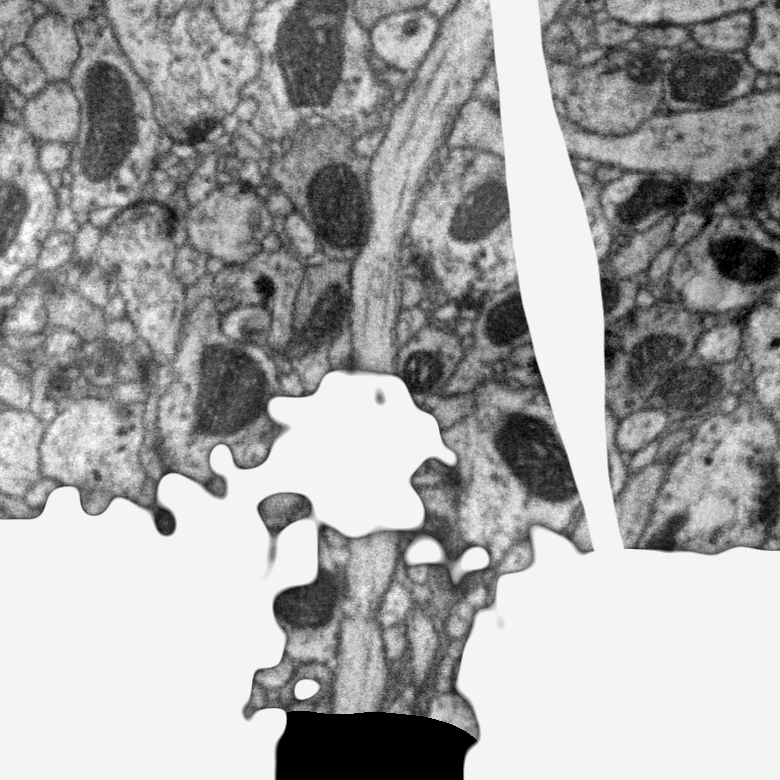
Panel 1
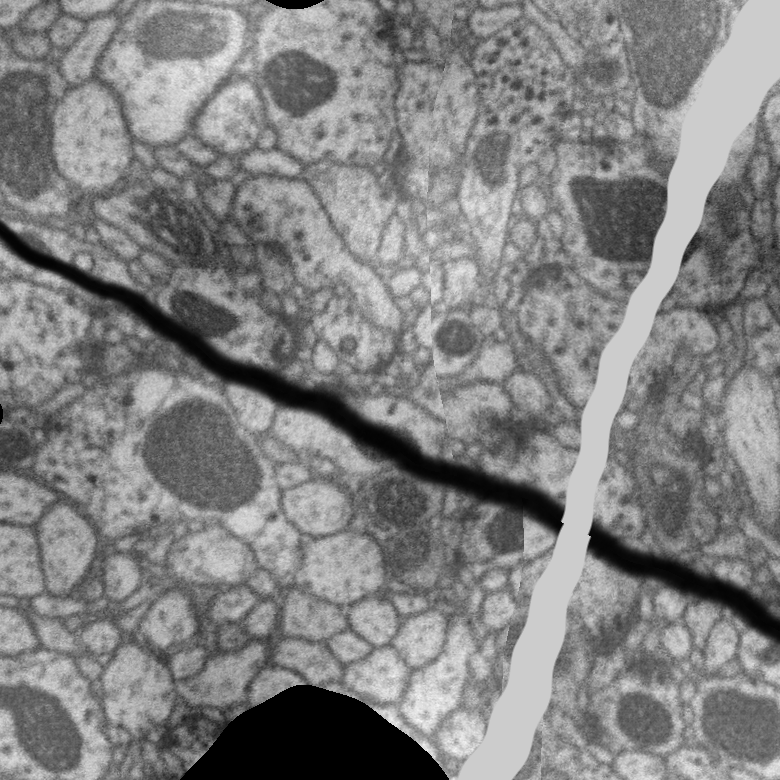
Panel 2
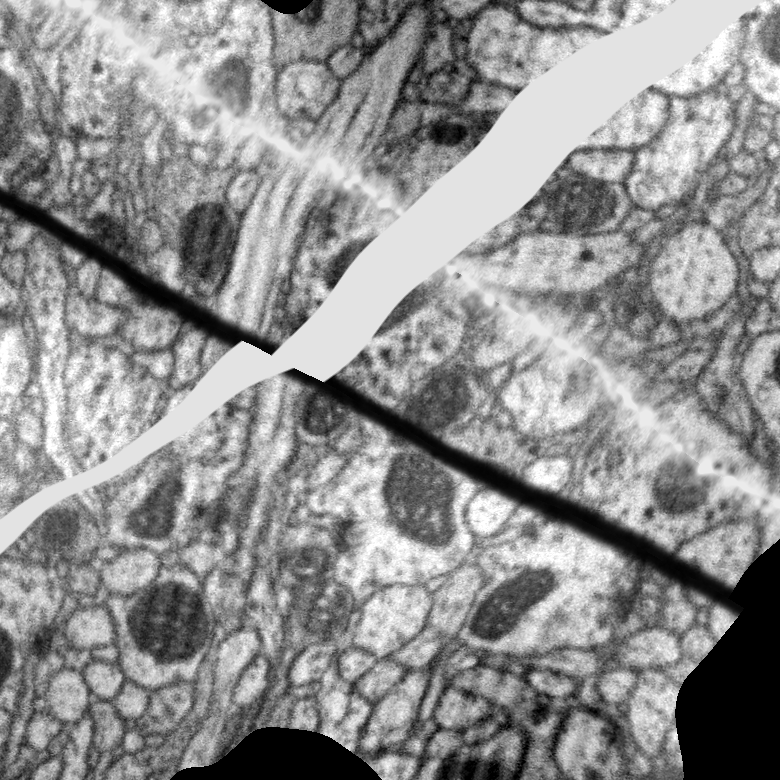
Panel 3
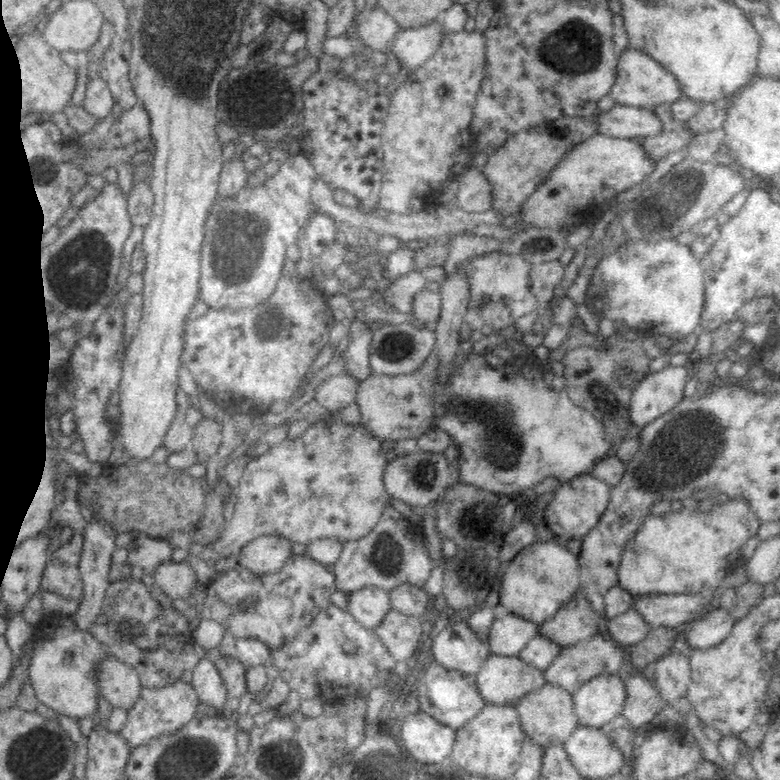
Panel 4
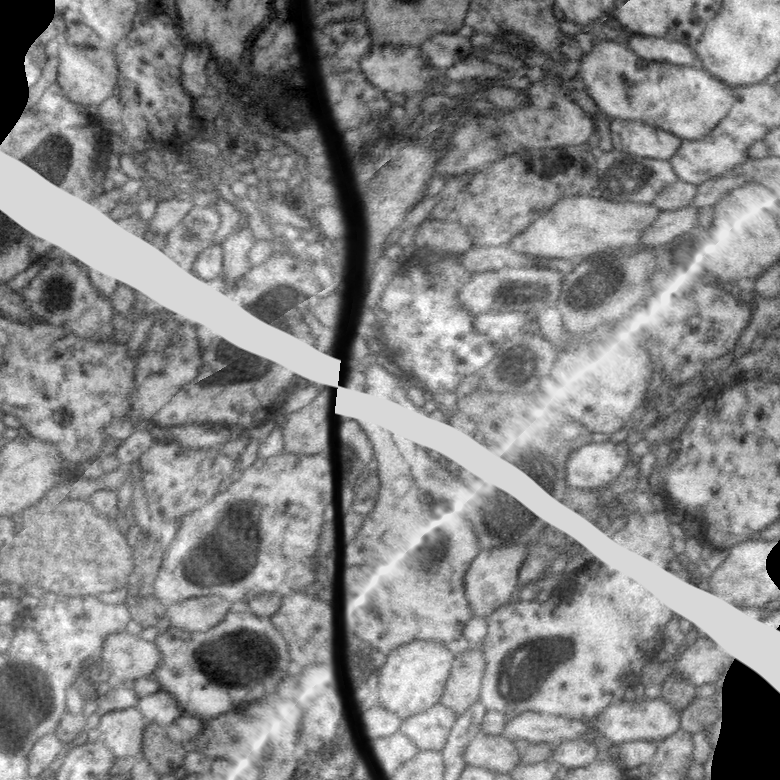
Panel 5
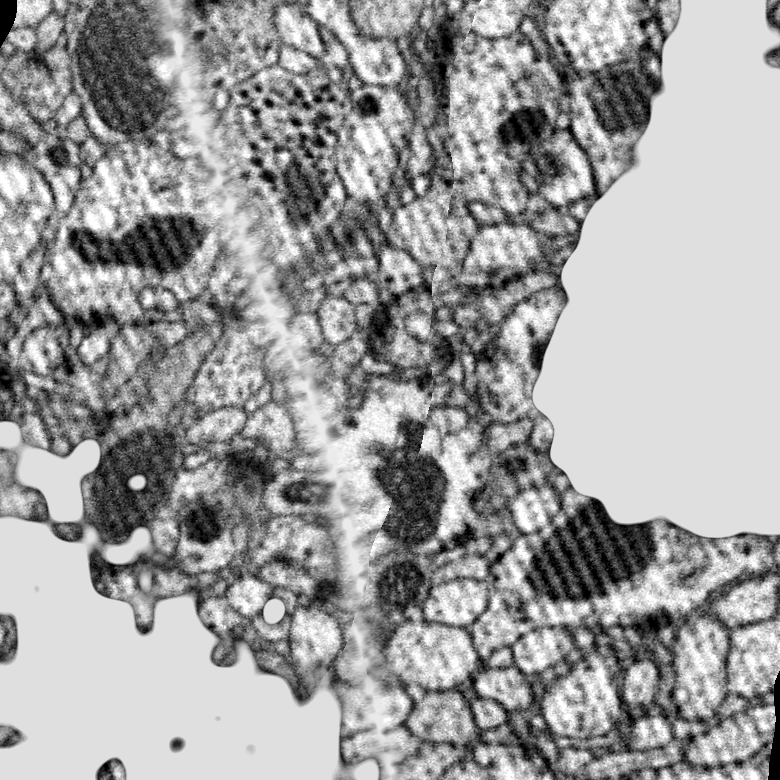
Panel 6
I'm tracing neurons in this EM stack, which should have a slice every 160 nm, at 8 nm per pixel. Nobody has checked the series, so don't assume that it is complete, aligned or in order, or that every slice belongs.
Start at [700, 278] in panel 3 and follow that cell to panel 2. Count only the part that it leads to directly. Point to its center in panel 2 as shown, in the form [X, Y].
[92, 147]

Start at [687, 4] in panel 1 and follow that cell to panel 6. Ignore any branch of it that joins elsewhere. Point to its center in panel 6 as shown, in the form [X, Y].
[624, 118]

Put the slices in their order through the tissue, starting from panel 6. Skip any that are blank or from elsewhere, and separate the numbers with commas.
6, 2, 4, 5, 3, 1

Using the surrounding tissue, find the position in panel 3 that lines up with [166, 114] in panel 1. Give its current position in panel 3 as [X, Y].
[60, 126]

